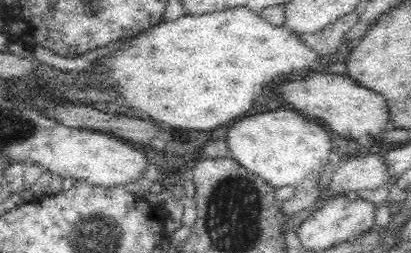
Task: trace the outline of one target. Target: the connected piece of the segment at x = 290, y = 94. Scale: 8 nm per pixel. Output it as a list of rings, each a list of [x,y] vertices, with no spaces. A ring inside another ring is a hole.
[[[320,72],[318,74],[306,74],[306,78],[300,80],[284,80],[280,82],[274,92],[280,96],[280,100],[292,104],[296,110],[302,113],[320,118],[332,133],[339,134],[340,138],[354,138],[360,140],[367,136],[368,140],[377,140],[388,130],[388,111],[385,106],[384,96],[365,88],[352,80],[352,77],[342,74],[330,74]]]

